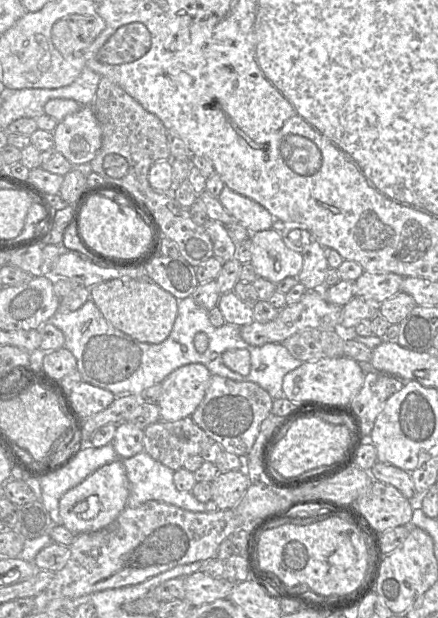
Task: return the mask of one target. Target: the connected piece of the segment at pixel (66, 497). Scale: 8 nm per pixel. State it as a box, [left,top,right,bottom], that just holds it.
[59,459,128,534]

